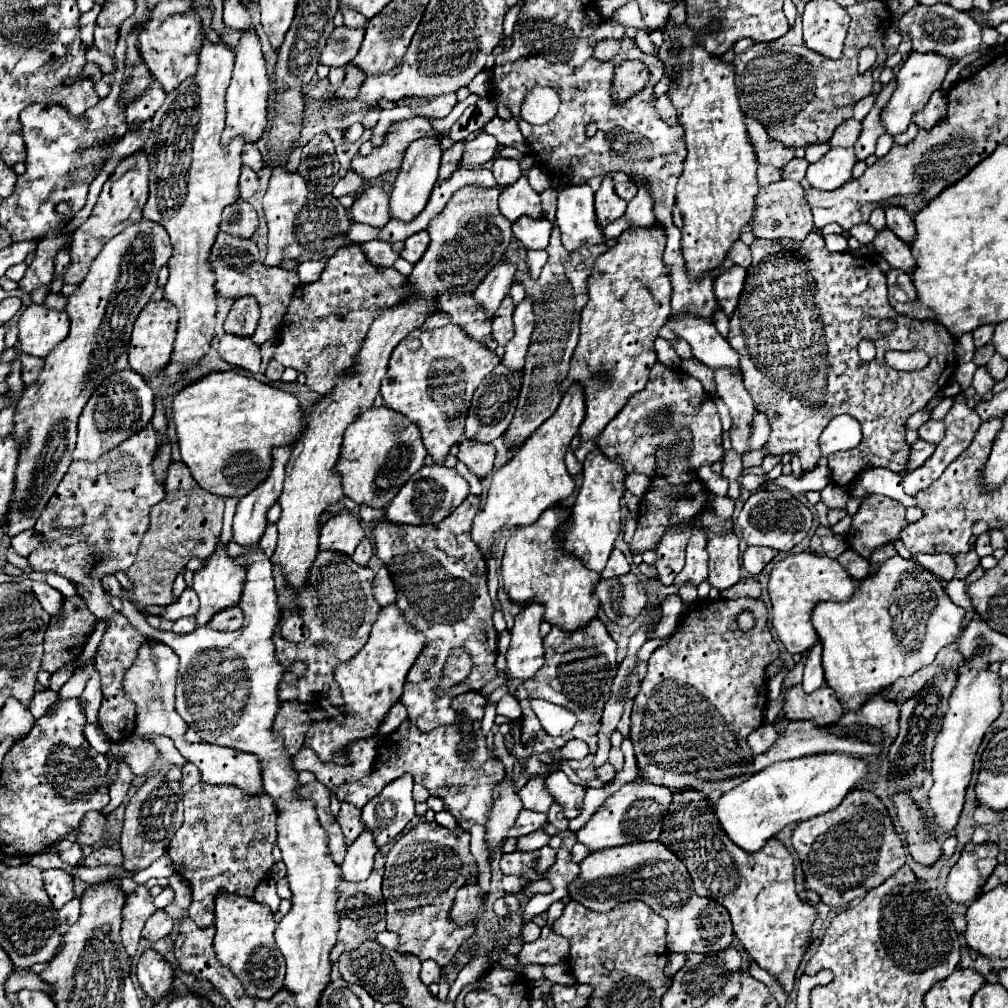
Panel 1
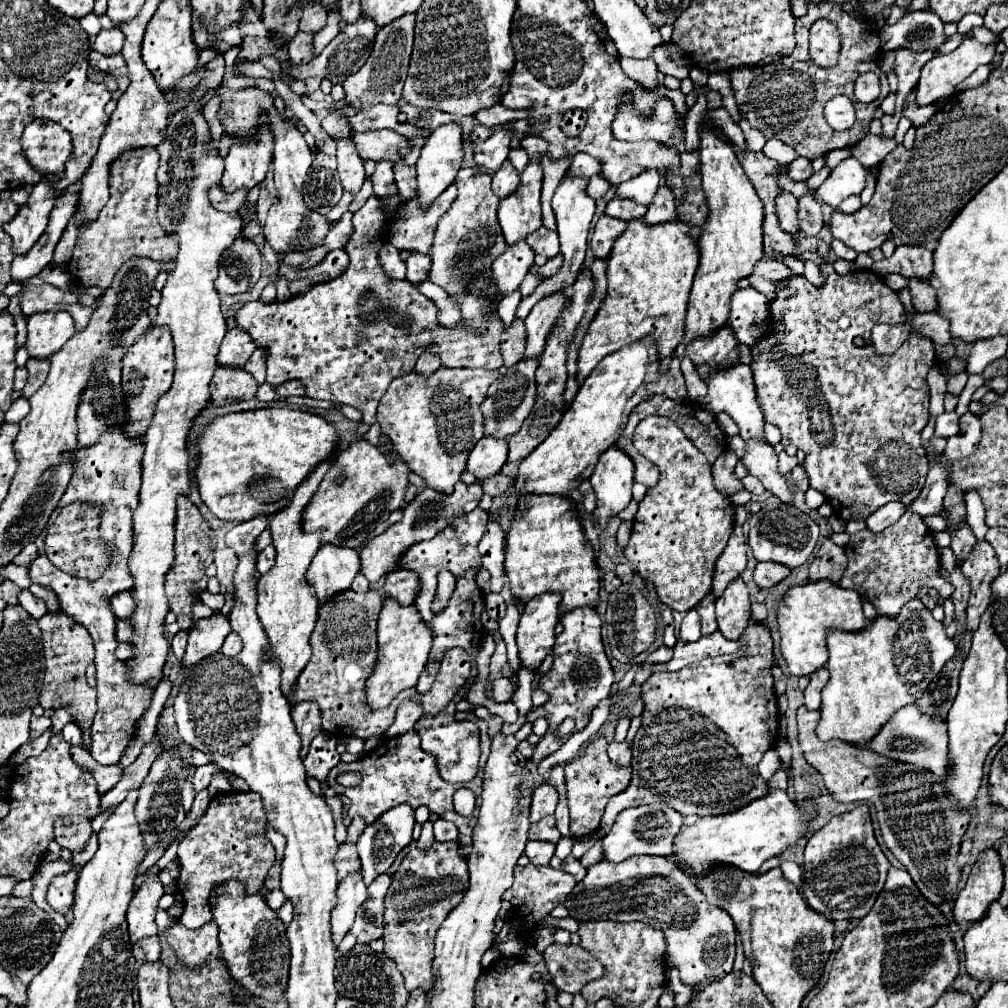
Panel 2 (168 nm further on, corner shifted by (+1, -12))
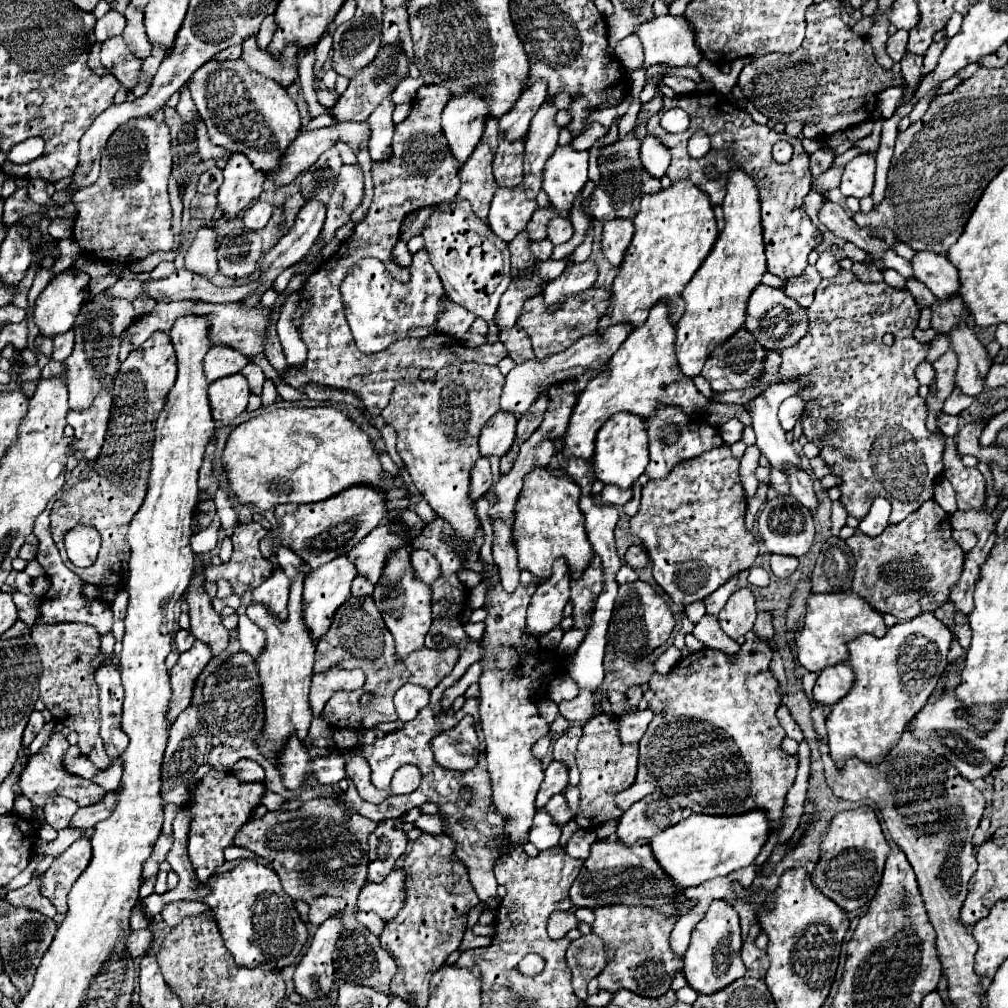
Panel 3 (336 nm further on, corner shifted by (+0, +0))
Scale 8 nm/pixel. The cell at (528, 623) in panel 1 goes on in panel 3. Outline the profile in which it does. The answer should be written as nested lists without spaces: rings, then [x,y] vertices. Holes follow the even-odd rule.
[[[561,557],[553,563],[549,579],[541,581],[527,611],[527,629],[533,633],[549,633],[563,619],[563,607],[569,601],[571,573],[567,561]]]

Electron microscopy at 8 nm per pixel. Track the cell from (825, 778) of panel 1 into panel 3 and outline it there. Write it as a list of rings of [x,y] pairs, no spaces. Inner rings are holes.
[[[761,809],[745,815],[713,817],[713,815],[689,815],[685,821],[657,833],[649,839],[649,847],[659,867],[671,877],[677,889],[697,887],[709,879],[729,875],[735,869],[747,867],[763,849],[769,835],[769,821]]]

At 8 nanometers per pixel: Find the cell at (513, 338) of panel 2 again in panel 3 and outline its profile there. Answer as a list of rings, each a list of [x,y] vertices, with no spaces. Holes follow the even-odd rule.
[[[517,325],[511,329],[503,329],[499,337],[501,337],[501,343],[507,347],[509,357],[515,363],[525,363],[529,359],[535,359],[529,335],[525,335],[523,329],[517,329]]]

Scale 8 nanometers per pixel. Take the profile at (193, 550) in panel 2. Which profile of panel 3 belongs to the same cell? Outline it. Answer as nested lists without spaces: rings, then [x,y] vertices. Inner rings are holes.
[[[197,569],[195,577],[189,585],[189,595],[187,595],[187,603],[191,607],[191,611],[189,611],[191,633],[199,641],[205,641],[205,645],[211,647],[213,657],[221,657],[229,643],[229,631],[223,627],[221,617],[213,611],[211,599],[205,593],[203,583],[205,583],[203,571]]]

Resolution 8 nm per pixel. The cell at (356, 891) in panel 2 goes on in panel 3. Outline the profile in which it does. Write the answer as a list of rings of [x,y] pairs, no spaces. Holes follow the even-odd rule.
[[[337,915],[329,917],[313,937],[313,943],[299,961],[293,983],[295,991],[303,999],[321,999],[333,987],[333,951],[341,933],[341,921]],[[317,983],[317,985],[315,985]]]

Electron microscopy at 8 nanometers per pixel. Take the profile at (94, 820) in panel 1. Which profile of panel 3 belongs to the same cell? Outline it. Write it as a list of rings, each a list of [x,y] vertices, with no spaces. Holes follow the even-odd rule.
[[[55,797],[55,799],[49,799],[43,807],[43,813],[45,813],[45,821],[53,827],[53,829],[65,829],[69,827],[71,823],[71,817],[77,813],[79,805],[71,799],[65,799],[65,797]]]

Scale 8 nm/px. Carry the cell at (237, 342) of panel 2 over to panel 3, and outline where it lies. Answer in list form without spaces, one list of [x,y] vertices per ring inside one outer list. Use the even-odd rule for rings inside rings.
[[[211,347],[205,355],[205,377],[209,383],[241,373],[247,365],[247,357],[225,347]]]

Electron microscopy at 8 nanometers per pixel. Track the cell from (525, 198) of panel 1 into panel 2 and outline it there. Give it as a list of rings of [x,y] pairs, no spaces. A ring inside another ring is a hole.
[[[540,159],[528,161],[526,171],[520,175],[520,187],[500,199],[498,221],[508,245],[524,239],[528,233],[542,227],[540,211],[540,189],[542,189],[542,169]]]

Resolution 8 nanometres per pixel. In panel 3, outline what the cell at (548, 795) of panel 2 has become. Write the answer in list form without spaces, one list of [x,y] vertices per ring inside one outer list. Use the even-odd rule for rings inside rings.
[[[551,761],[549,767],[545,769],[545,781],[541,783],[541,789],[537,793],[537,809],[543,809],[547,805],[547,801],[553,795],[563,793],[567,785],[569,785],[567,767],[563,763],[559,763],[559,761]]]

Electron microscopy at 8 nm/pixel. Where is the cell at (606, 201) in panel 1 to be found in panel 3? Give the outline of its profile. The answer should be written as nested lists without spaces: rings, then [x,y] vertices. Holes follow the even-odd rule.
[[[631,219],[607,221],[603,225],[603,253],[613,267],[621,267],[625,251],[633,239],[635,225]]]

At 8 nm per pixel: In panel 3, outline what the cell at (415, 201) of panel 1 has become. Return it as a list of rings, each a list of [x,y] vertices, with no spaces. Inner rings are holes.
[[[477,93],[455,95],[443,111],[443,133],[451,153],[465,163],[483,137],[485,123],[491,117],[487,101]]]

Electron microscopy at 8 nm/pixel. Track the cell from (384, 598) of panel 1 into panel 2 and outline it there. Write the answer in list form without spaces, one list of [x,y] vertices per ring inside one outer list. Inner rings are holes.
[[[404,569],[390,571],[384,581],[384,595],[396,599],[400,605],[412,605],[416,599],[416,589],[420,587],[420,581],[416,581],[416,573],[408,573]]]

